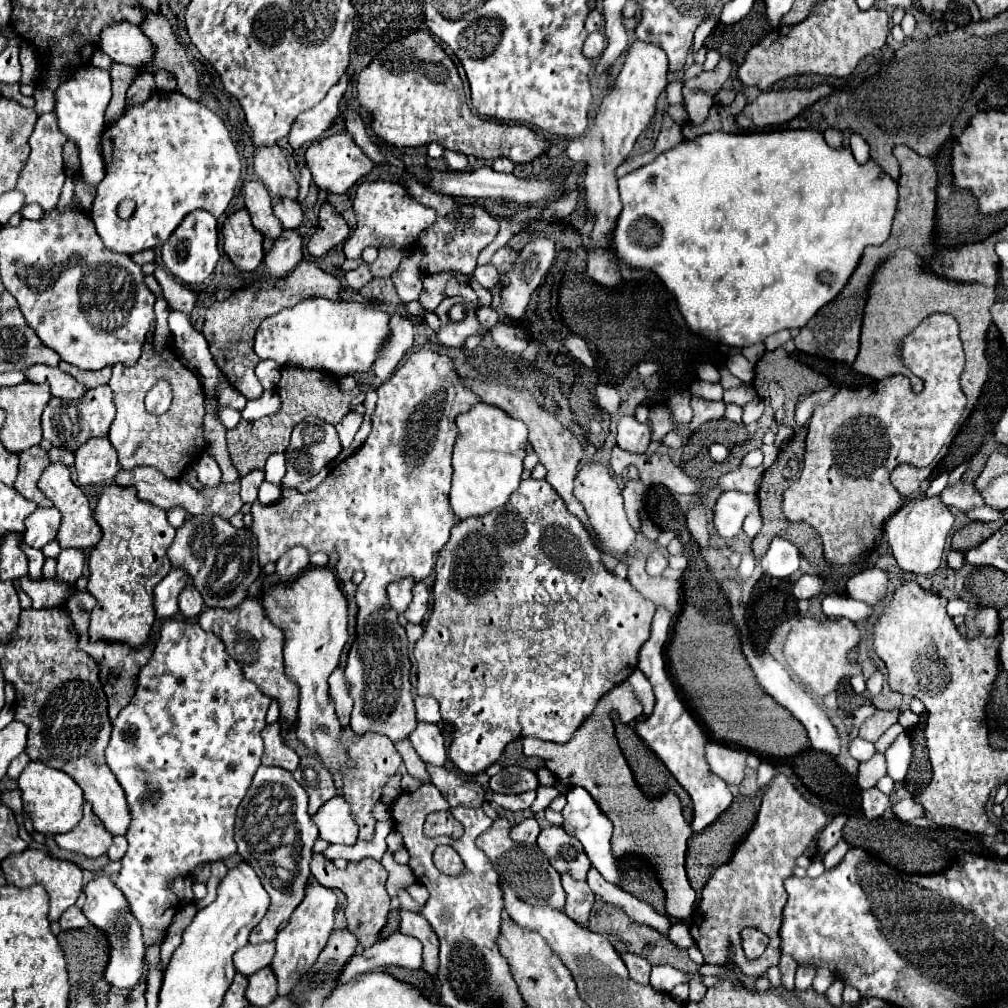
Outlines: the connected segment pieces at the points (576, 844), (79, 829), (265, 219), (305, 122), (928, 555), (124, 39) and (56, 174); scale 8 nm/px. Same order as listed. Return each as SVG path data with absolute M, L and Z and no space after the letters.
M549 826L541 830L537 844L559 874L571 874L575 880L587 878L591 862L583 852L581 842L569 836L563 828Z
M89 802L83 804L81 822L65 834L53 836L53 840L57 842L59 848L83 854L87 858L99 858L107 854L109 846L113 844L113 836L105 830L103 822L93 814Z
M247 182L243 186L243 192L245 192L245 206L251 214L253 226L269 240L279 238L279 234L283 234L283 226L273 214L271 194L263 186L263 182Z
M341 76L339 82L327 92L327 96L315 108L297 116L289 132L289 146L293 148L293 152L311 144L329 128L333 118L339 114L339 98L343 96L343 90L347 90L347 84L349 76Z
M917 496L909 500L885 526L893 556L903 572L931 574L939 568L943 556L943 544L953 528L953 514L939 496Z
M121 22L109 26L101 34L101 50L117 64L133 66L137 72L143 72L153 62L153 44L141 32L139 26Z
M55 112L43 114L29 138L31 154L29 154L29 160L17 182L17 190L25 194L25 204L39 204L43 210L55 208L55 204L61 196L61 188L65 184L65 172L63 172L65 142L67 142L67 138L63 138L63 134L59 134L59 126L55 126Z

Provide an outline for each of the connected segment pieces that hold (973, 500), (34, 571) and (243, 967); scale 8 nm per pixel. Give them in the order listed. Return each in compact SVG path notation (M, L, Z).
M962 480L960 481L946 487L941 492L941 498L943 498L949 506L955 506L955 508L959 508L959 510L965 512L965 510L971 508L971 506L981 506L981 504L985 504L983 498L981 498L981 494L975 490L973 484L967 484Z
M23 540L19 542L19 546L23 546L23 552L27 552L27 560L29 560L29 578L31 580L39 580L41 578L41 566L45 562L45 556L41 550L27 546Z
M263 942L257 946L243 946L243 950L237 950L233 956L235 962L235 970L241 972L243 976L251 976L257 970L269 966L271 958L275 954L275 942Z

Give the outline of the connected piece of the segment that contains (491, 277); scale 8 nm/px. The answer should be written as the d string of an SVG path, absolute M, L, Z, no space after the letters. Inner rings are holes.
M485 264L485 266L477 266L477 270L473 272L473 276L477 278L477 282L479 282L483 288L491 288L491 286L497 282L499 272L495 270L493 264Z

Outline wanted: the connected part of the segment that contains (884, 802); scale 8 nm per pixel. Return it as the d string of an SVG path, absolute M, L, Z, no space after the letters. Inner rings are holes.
M877 788L863 790L863 814L867 818L879 818L889 806L889 796L879 792Z

